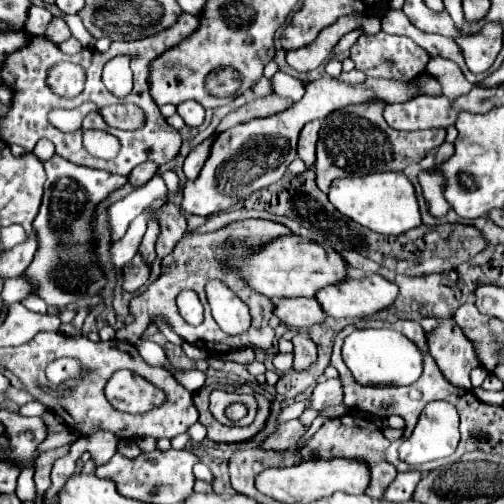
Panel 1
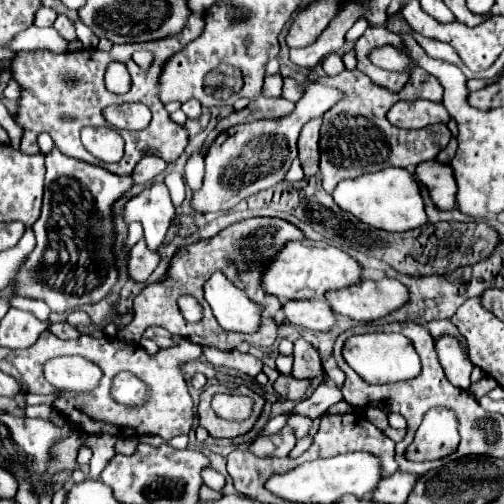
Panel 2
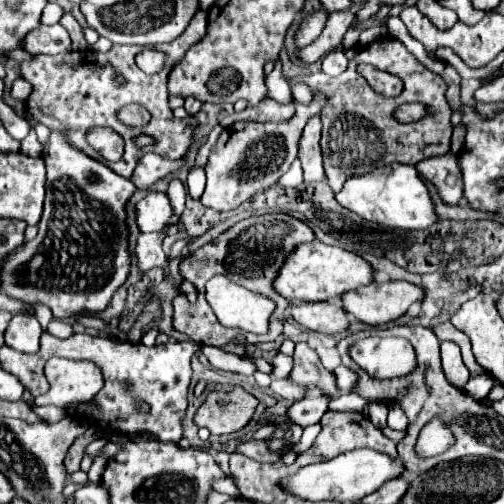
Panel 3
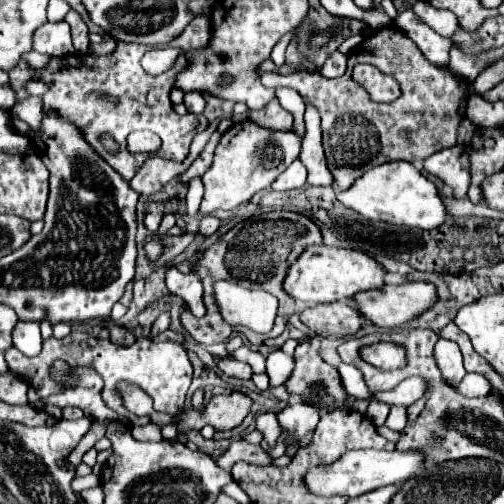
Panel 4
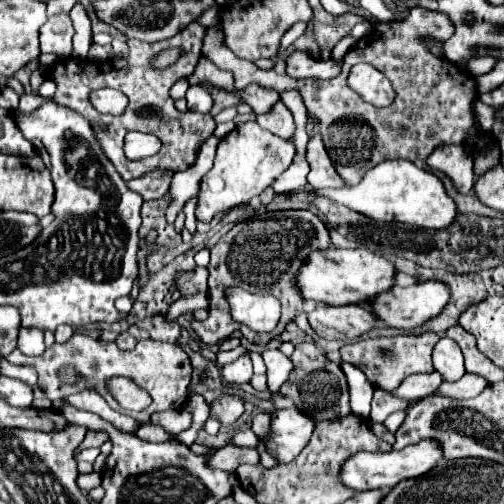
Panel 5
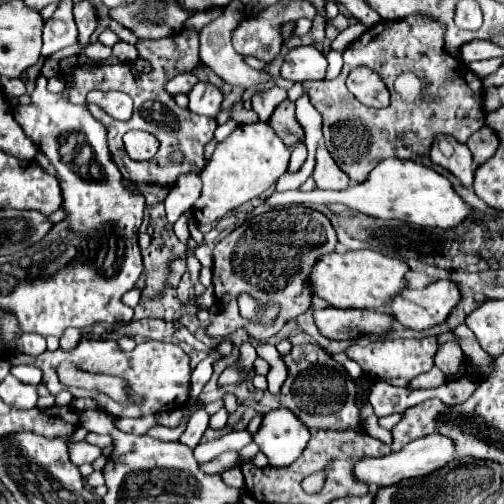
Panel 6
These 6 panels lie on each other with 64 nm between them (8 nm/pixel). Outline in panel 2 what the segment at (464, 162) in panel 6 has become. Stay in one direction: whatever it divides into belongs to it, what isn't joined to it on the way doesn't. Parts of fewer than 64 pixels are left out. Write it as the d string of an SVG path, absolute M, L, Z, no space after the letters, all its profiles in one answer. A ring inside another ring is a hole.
M428 160L416 166L416 178L424 184L438 210L452 210L456 206L456 182L448 164Z

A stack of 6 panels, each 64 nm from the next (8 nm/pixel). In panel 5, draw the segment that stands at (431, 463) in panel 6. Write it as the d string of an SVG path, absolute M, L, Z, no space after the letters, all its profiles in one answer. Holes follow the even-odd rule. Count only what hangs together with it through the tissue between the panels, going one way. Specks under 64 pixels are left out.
M422 440L420 444L406 446L404 450L390 450L390 452L358 452L344 460L340 466L340 482L342 486L364 492L364 490L374 490L374 488L394 488L398 482L406 478L416 478L428 472L436 460L442 458L442 450L434 440Z

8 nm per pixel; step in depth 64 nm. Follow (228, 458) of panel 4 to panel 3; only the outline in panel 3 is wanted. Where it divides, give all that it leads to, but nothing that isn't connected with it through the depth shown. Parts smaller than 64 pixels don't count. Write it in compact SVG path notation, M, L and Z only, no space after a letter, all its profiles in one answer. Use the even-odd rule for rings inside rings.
M266 438L266 440L250 440L246 444L240 444L238 452L252 458L252 460L258 460L258 462L278 462L292 448L292 442L286 438L284 446L278 452L272 452L268 446L270 446L270 438Z

